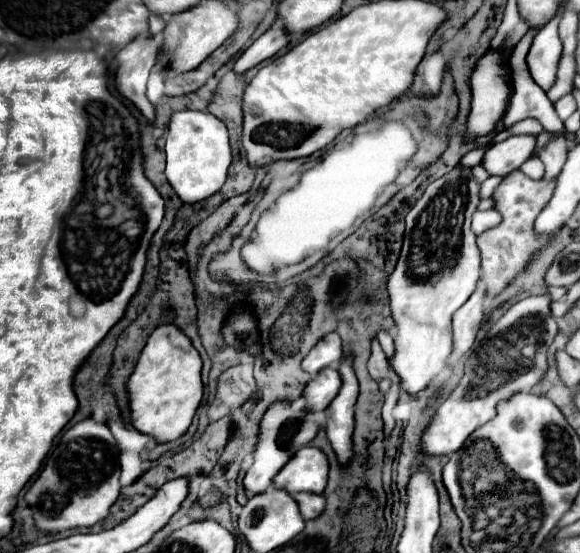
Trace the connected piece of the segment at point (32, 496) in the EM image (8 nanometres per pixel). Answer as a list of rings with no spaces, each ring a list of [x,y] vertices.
[[[87,417],[87,419],[79,421],[69,431],[63,433],[61,443],[49,455],[43,471],[39,473],[39,477],[35,479],[35,483],[29,487],[29,491],[25,495],[29,507],[33,509],[35,525],[43,531],[57,533],[57,531],[71,529],[71,527],[91,527],[97,521],[105,519],[109,515],[109,507],[119,497],[119,489],[121,489],[119,473],[121,473],[119,447],[117,447],[117,441],[115,441],[113,433],[109,431],[109,425],[99,423],[93,417]]]

